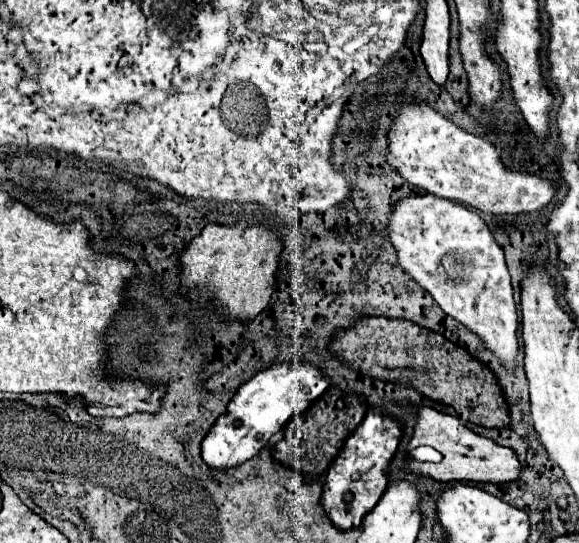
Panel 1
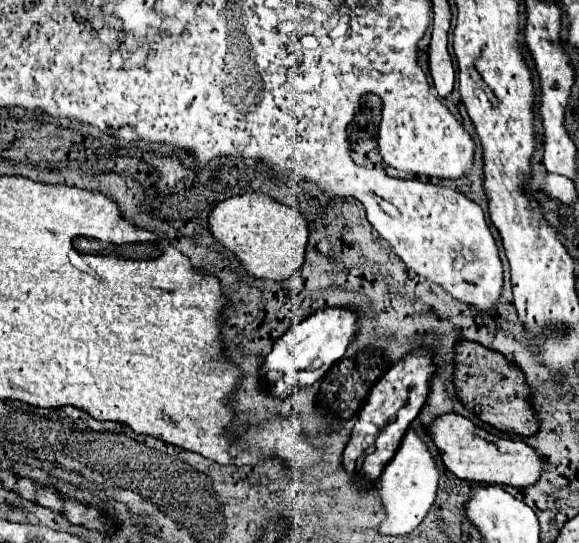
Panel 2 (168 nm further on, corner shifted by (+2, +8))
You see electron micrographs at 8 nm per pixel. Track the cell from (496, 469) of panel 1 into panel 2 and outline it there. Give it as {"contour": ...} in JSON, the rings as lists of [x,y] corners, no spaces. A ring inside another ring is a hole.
{"contour":[[[451,412],[437,416],[427,426],[427,434],[441,452],[441,460],[449,472],[461,480],[487,482],[487,484],[509,484],[515,488],[531,486],[541,472],[541,458],[523,440],[501,438],[475,426],[471,420]]]}

